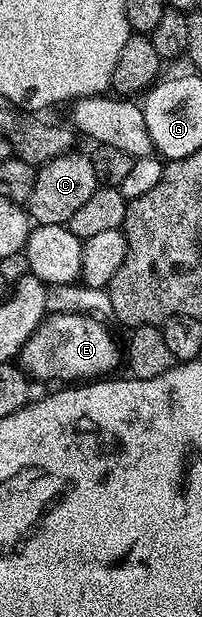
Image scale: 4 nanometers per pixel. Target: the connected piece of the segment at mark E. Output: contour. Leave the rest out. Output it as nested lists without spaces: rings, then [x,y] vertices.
[[[48,314],[24,343],[17,356],[18,366],[32,380],[44,379],[47,383],[59,382],[55,383],[59,385],[110,376],[118,363],[120,366],[121,347],[99,323],[102,322],[90,315]]]

